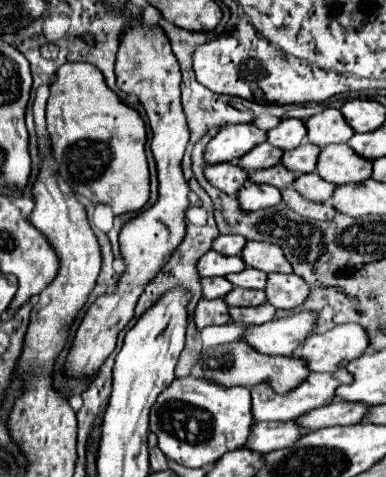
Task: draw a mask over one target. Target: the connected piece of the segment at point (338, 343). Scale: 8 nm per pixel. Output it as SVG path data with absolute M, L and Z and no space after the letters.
M340 324L322 334L310 334L294 350L294 358L306 362L310 372L334 372L358 358L368 346L368 336L358 324Z

